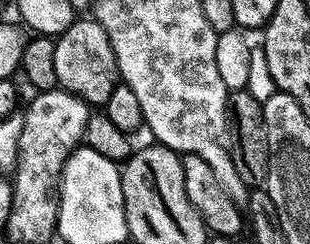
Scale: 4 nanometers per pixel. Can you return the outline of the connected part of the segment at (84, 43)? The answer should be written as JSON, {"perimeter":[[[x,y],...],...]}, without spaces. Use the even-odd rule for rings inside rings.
{"perimeter":[[[76,19],[66,31],[54,38],[54,43],[53,64],[57,67],[58,88],[80,97],[88,106],[106,106],[109,95],[113,95],[121,78],[109,35],[105,35],[105,27],[94,19]]]}

